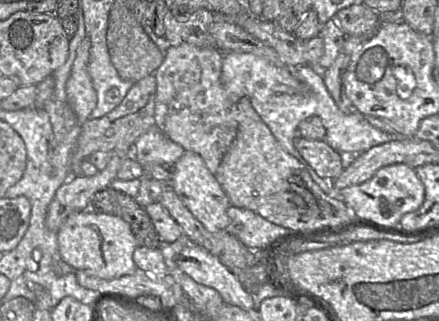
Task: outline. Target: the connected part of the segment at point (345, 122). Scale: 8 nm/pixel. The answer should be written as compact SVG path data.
M319 61L317 64L287 67L289 67L291 74L303 83L302 92L294 94L275 94L265 102L258 102L256 99L251 99L252 106L270 128L282 148L299 160L306 167L313 180L333 198L339 199L339 191L333 187L335 179L319 177L294 147L294 139L300 136L298 133L298 124L303 119L310 116L320 117L326 129L323 141L325 141L332 149L341 153L342 156L355 156L374 146L390 142L396 138L413 138L390 135L376 129L368 123L361 113L357 111L351 114L344 114L341 112L324 84L323 71L325 69L319 66Z

